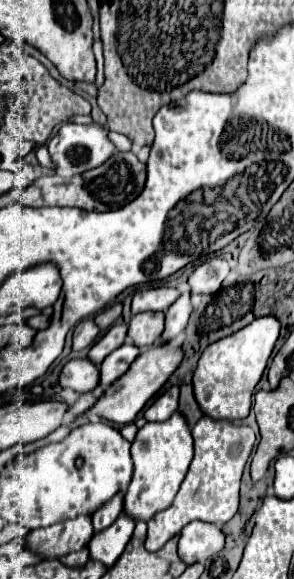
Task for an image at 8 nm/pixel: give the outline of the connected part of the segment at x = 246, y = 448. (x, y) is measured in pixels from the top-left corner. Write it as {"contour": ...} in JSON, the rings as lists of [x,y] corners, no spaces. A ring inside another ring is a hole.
{"contour":[[[202,417],[192,429],[192,437],[194,437],[194,459],[190,463],[186,479],[180,485],[174,503],[166,511],[156,513],[152,521],[148,521],[148,539],[146,539],[148,551],[158,551],[160,547],[164,547],[168,539],[178,535],[182,527],[194,519],[224,525],[238,511],[240,477],[256,441],[254,431],[246,425],[238,427],[224,419],[214,421],[210,417]]]}

